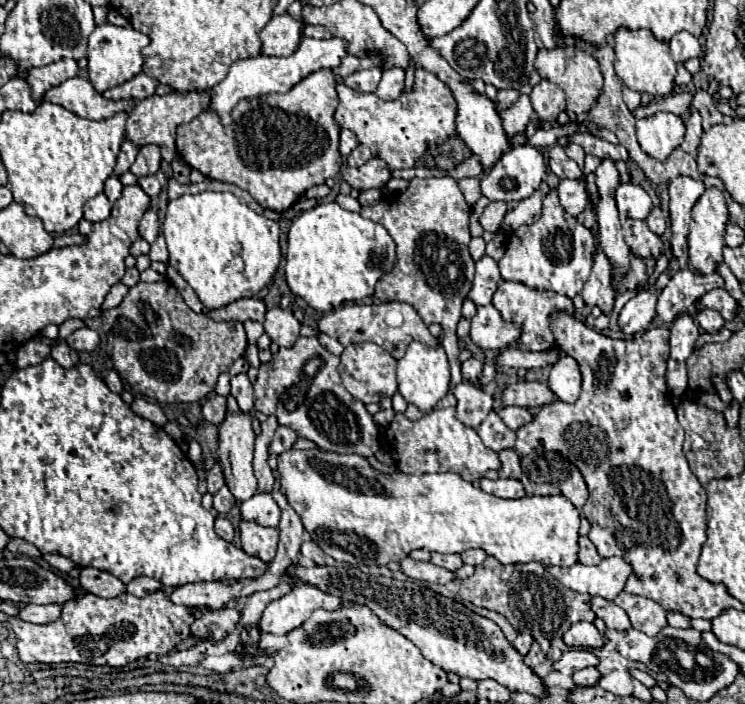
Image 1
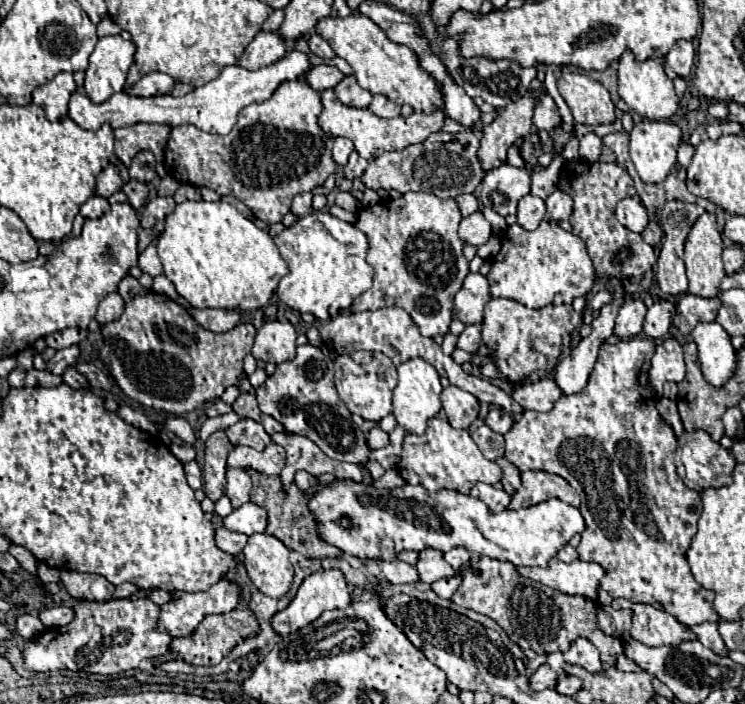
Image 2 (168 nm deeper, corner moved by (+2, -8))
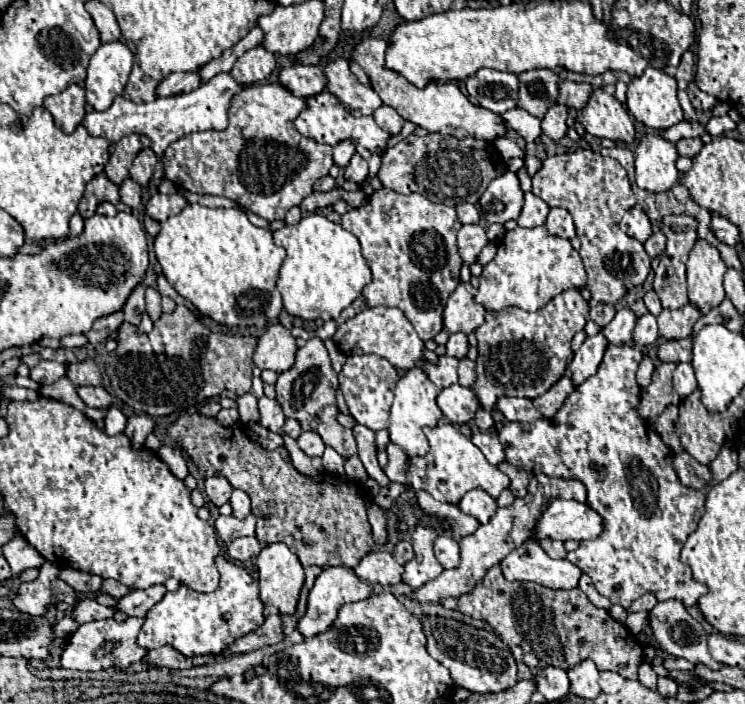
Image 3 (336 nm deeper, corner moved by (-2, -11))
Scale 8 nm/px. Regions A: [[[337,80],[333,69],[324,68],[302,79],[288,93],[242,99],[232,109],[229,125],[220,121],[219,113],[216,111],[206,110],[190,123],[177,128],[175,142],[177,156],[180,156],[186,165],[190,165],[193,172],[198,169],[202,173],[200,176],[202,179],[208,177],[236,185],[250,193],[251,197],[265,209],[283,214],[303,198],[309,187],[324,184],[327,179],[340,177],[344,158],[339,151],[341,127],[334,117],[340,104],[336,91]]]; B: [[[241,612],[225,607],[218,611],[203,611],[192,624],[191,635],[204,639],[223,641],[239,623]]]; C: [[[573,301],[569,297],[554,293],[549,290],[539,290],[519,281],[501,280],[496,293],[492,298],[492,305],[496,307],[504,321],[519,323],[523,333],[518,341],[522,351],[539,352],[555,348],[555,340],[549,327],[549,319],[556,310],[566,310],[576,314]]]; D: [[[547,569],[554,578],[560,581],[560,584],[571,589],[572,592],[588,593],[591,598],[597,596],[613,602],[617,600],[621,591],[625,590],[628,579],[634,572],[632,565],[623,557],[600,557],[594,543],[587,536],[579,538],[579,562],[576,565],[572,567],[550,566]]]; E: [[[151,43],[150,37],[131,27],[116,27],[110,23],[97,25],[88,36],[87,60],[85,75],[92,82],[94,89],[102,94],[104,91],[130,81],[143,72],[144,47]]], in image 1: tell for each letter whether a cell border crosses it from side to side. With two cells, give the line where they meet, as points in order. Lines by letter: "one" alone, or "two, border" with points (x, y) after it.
A: one
B: one
C: one
D: two, border (603, 558), (598, 564), (593, 565), (578, 562)
E: one

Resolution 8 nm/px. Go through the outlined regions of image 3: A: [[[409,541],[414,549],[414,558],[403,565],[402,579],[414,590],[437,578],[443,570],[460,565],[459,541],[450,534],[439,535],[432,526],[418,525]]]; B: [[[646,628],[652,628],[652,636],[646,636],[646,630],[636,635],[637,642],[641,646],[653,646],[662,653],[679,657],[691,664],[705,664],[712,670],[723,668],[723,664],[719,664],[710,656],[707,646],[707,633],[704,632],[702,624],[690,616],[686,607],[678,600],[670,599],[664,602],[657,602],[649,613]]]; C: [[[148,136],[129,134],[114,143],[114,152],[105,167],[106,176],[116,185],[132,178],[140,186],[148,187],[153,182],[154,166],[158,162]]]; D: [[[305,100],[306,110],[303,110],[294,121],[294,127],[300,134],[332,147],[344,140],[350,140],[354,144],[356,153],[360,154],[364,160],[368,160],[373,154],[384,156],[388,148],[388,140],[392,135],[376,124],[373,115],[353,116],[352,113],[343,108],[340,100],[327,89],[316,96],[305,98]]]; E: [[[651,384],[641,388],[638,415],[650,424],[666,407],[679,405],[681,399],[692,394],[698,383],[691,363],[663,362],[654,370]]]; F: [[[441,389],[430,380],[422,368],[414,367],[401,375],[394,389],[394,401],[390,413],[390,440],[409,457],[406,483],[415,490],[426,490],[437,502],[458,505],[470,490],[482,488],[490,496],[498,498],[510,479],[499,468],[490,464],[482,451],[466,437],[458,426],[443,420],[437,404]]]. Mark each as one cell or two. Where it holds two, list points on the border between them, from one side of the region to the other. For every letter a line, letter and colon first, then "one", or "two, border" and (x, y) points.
A: two, border (439, 535), (433, 542), (433, 554), (444, 569)
B: one
C: two, border (151, 147), (144, 147), (133, 158), (128, 170), (129, 177)
D: one
E: two, border (677, 363), (672, 371), (671, 382), (674, 390), (681, 398)
F: two, border (442, 421), (433, 426), (428, 426), (424, 430), (428, 449), (423, 454), (409, 457)

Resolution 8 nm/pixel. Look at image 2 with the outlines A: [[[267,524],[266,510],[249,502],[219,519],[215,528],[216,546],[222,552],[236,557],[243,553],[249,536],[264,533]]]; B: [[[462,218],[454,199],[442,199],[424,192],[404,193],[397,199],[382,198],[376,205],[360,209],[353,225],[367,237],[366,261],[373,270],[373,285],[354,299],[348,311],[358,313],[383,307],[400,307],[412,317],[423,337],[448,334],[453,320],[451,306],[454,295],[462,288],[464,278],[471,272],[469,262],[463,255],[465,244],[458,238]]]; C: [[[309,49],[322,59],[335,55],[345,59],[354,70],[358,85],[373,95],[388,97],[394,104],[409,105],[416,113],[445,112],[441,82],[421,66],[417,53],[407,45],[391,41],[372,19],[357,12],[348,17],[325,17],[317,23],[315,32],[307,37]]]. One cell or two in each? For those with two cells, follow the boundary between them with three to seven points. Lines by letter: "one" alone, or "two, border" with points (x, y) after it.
A: two, border (218, 524), (233, 530), (248, 536)
B: one
C: two, border (314, 32), (319, 34), (329, 44), (335, 54)

